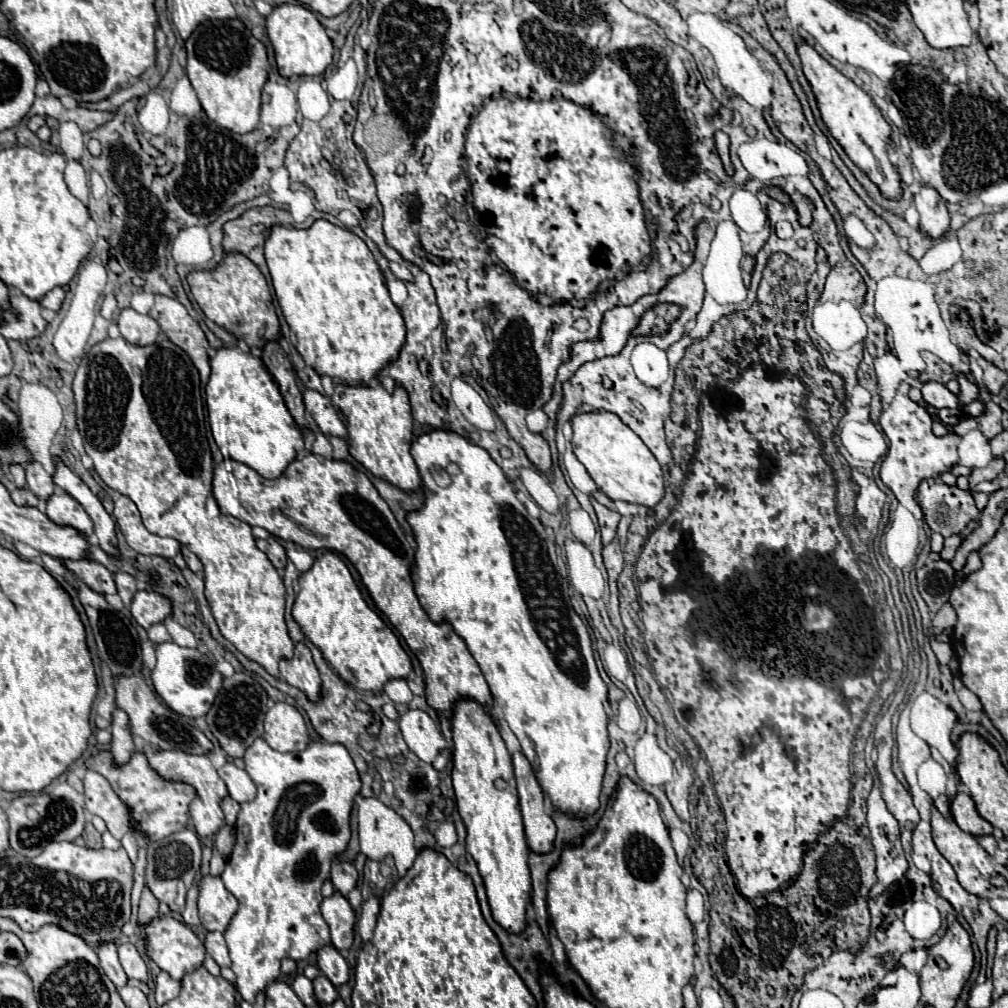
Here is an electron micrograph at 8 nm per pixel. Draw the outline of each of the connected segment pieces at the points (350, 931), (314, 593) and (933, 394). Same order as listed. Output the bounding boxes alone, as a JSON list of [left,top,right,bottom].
[[320,891,356,951],[292,553,412,693],[922,381,958,409]]

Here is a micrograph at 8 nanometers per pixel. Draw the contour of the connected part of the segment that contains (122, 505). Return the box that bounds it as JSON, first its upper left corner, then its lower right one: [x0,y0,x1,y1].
[114,495,180,559]

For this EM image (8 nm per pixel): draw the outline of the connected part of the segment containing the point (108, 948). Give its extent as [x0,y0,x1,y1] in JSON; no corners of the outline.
[96,943,128,987]

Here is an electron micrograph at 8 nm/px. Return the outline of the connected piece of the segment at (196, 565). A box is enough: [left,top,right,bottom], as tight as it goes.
[182,547,202,575]

